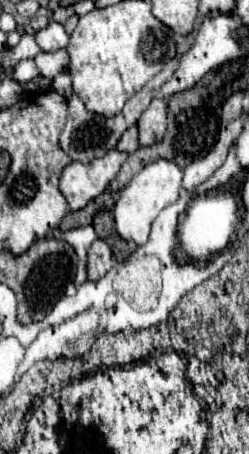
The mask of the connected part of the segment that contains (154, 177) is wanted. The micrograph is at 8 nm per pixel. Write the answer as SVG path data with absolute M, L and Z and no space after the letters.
M154 161L150 165L146 165L146 169L142 169L122 191L120 191L120 199L114 205L114 221L116 221L116 231L124 241L132 241L136 245L144 245L148 241L148 233L150 233L150 223L156 219L156 215L170 203L174 203L180 198L191 198L188 193L180 190L180 181L184 179L184 169L178 165L174 165L172 161Z

